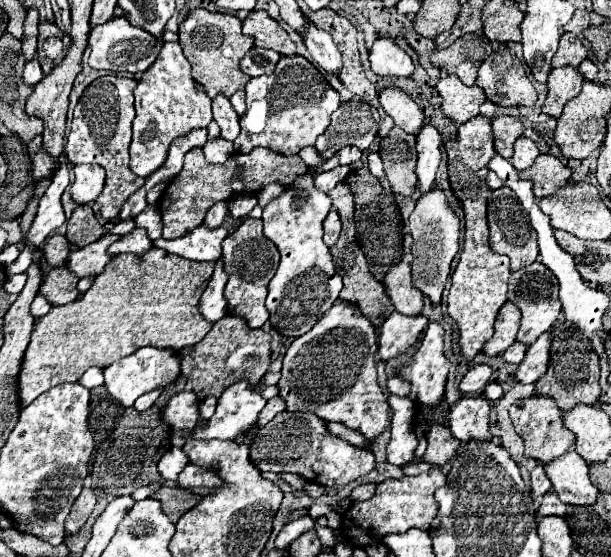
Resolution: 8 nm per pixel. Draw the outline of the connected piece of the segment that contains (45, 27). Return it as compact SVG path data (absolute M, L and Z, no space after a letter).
M42 21L40 23L40 35L38 35L38 47L42 47L42 41L46 41L48 37L60 37L60 29L54 23Z

